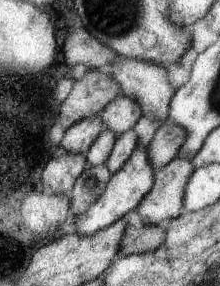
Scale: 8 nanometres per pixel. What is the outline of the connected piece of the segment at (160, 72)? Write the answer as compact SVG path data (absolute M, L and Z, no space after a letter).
M117 55L117 62L113 64L111 75L121 84L122 95L128 96L141 105L143 115L152 115L155 125L159 127L168 123L169 105L177 86L174 86L174 83L168 79L166 67L149 61L133 60L132 58Z

